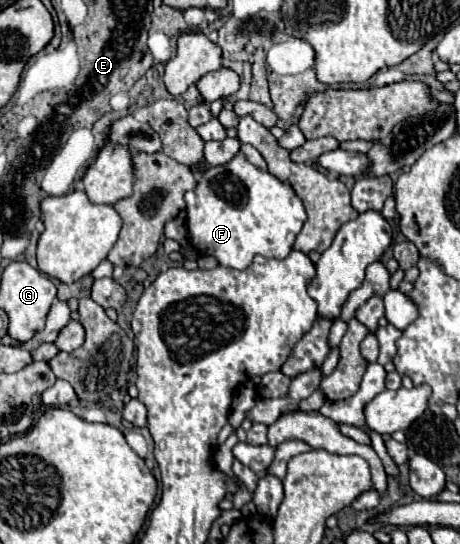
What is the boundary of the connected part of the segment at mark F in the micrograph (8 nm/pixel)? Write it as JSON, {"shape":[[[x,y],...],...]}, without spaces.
{"shape":[[[238,152],[228,164],[204,172],[198,186],[186,192],[190,242],[200,254],[214,256],[220,266],[246,270],[256,254],[286,258],[306,220],[304,204],[288,182],[256,168]]]}

